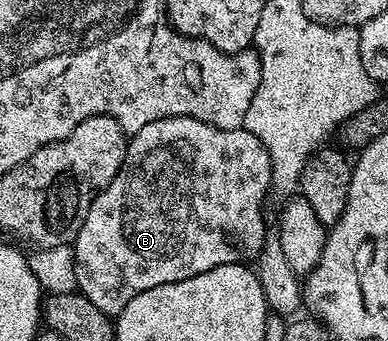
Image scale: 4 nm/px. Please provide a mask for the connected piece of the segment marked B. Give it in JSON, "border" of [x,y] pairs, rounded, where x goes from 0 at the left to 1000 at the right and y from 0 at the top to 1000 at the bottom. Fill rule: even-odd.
{"border":[[[438,340],[415,346],[405,358],[384,358],[384,370],[374,370],[361,387],[351,387],[335,402],[317,496],[299,510],[291,534],[281,534],[281,545],[271,545],[247,569],[242,592],[229,604],[229,628],[219,628],[219,651],[209,651],[209,674],[188,718],[193,830],[201,853],[211,856],[219,874],[229,874],[229,886],[240,886],[240,897],[250,897],[250,909],[294,933],[307,924],[325,891],[343,886],[343,874],[353,874],[353,862],[363,862],[374,850],[394,850],[394,839],[466,827],[477,815],[497,815],[508,804],[528,804],[528,792],[549,792],[559,780],[665,765],[668,739],[675,736],[678,716],[693,698],[688,645],[678,636],[678,595],[693,587],[696,560],[698,478],[693,452],[683,440],[683,428],[673,428],[662,402],[634,375],[570,381],[559,370],[485,340]]]}

